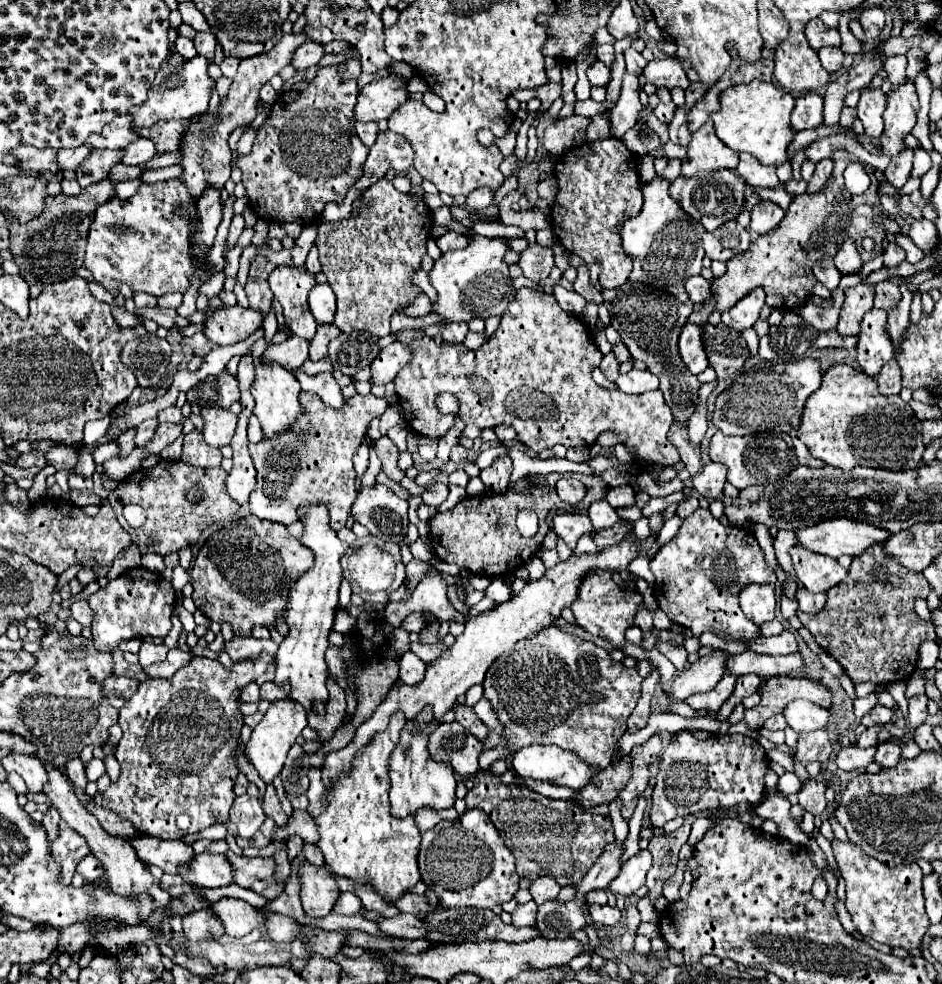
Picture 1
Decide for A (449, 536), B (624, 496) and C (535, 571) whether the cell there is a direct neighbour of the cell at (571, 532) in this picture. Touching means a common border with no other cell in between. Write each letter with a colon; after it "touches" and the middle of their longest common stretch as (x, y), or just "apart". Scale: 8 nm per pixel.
A: touches (566, 510)
B: apart
C: apart

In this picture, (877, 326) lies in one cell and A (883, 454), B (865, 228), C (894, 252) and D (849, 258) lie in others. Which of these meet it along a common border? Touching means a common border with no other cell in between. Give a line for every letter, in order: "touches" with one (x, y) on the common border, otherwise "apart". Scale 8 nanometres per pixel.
A: touches (866, 373)
B: apart
C: apart
D: apart

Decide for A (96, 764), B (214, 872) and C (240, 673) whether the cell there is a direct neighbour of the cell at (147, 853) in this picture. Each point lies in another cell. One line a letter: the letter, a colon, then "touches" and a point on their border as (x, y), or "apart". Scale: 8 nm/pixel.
A: apart
B: touches (185, 864)
C: touches (162, 838)

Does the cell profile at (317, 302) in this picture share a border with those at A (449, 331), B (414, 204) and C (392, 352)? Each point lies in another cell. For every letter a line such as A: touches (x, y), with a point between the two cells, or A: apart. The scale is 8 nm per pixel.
A: apart
B: touches (335, 299)
C: apart

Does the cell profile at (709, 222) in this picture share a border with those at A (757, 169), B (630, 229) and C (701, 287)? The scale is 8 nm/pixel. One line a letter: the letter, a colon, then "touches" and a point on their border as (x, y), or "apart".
A: touches (743, 178)
B: touches (683, 209)
C: apart

